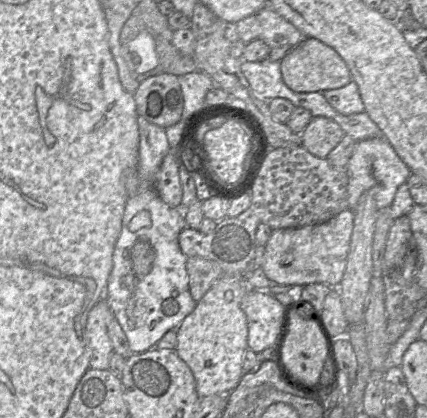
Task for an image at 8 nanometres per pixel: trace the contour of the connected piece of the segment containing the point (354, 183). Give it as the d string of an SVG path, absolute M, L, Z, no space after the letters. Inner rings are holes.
M384 137L357 141L346 167L348 175L348 209L354 211L363 193L373 196L377 209L390 207L398 187L406 183L410 169Z

